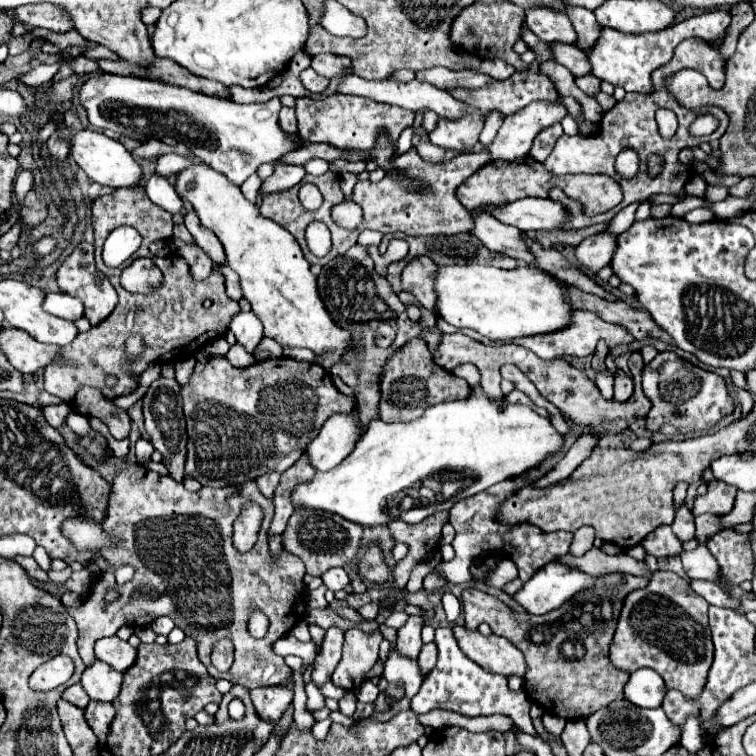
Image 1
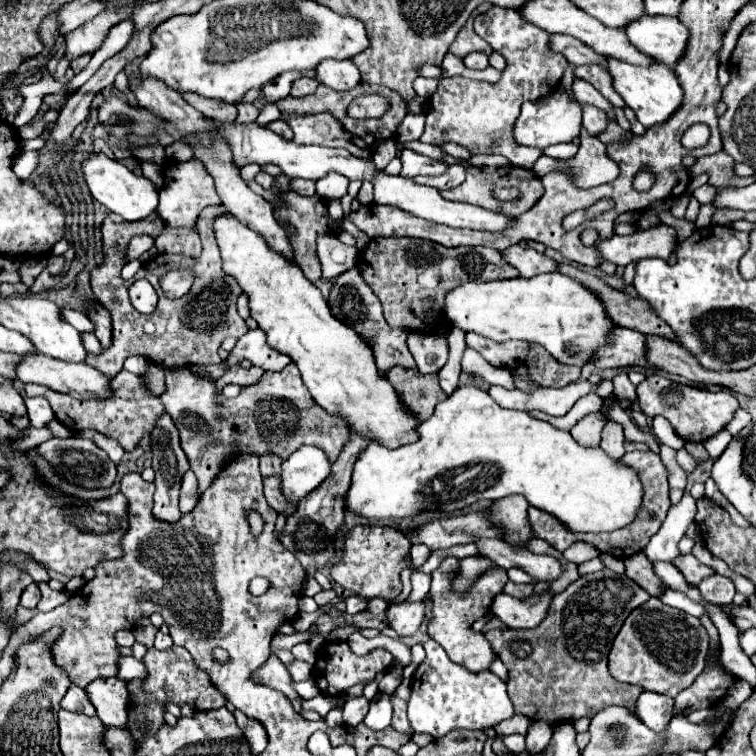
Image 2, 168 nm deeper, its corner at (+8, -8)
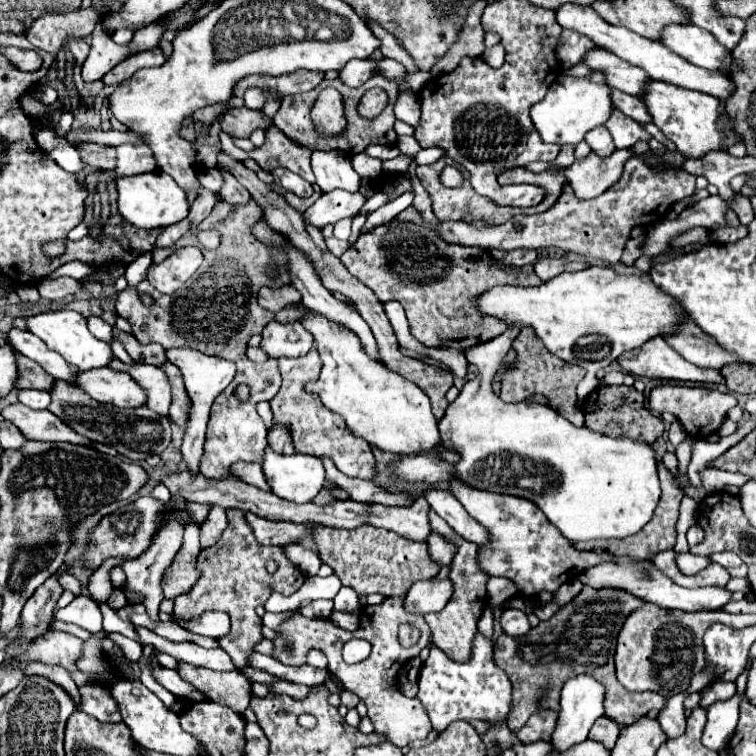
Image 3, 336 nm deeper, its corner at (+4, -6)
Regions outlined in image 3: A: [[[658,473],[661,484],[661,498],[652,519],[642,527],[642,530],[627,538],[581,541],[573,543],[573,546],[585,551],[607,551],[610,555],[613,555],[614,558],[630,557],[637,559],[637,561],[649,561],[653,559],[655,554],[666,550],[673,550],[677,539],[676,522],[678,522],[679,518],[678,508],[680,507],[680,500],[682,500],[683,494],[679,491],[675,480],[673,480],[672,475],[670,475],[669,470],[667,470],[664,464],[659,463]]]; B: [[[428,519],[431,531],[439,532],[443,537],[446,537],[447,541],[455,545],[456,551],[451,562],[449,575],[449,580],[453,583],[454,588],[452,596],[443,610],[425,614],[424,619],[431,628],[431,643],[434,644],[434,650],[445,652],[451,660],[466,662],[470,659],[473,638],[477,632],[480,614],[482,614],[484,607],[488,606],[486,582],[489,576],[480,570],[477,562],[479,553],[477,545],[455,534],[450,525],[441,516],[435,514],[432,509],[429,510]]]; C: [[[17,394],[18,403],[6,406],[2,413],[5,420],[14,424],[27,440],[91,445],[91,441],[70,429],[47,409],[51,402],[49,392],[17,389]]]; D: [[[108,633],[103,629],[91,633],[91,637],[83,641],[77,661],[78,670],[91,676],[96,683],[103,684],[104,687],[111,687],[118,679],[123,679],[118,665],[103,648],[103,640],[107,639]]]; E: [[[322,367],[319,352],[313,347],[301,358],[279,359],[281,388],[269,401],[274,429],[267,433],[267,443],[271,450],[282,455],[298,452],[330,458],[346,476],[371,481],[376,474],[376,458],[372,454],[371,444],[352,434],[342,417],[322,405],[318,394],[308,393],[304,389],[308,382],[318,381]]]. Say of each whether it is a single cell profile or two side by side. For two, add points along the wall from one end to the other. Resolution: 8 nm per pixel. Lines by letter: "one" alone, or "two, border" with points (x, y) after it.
A: one
B: one
C: two, border (18, 402), (20, 401), (34, 409), (46, 409)
D: one
E: two, border (274, 424), (284, 424), (290, 430), (290, 440), (295, 451)

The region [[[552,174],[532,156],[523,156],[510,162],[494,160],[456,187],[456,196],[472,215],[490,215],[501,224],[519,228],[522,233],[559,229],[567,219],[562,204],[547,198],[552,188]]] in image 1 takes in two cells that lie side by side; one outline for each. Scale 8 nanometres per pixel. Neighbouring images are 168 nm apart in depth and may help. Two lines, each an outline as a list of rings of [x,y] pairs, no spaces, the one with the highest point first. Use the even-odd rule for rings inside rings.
[[[523,156],[510,162],[497,159],[482,166],[480,170],[457,186],[456,196],[466,210],[472,211],[478,206],[503,205],[526,197],[547,198],[552,182],[554,182],[552,174],[547,171],[546,165],[532,156]]]
[[[526,197],[503,205],[482,205],[472,215],[490,215],[501,224],[519,228],[522,233],[559,229],[567,219],[562,204],[548,198]]]

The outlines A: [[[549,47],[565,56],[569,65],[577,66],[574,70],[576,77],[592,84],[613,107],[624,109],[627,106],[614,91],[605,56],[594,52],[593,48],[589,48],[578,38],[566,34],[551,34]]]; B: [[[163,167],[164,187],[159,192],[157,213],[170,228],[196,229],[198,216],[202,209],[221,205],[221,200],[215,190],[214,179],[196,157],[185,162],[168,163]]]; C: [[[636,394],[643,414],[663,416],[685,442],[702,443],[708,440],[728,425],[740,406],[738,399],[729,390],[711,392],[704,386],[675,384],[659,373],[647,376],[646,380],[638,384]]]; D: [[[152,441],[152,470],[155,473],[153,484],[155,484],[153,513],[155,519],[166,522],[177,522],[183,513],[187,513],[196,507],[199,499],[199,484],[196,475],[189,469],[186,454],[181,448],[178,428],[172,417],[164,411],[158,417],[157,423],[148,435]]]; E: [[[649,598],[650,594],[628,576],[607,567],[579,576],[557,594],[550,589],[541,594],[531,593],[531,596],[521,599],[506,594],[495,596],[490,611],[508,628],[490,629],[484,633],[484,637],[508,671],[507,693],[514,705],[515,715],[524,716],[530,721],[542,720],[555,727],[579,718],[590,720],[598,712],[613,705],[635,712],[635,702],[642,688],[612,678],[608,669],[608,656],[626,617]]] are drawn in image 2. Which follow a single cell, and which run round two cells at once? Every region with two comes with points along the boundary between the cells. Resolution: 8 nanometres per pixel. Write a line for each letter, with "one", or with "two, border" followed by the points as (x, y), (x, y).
A: two, border (577, 67), (580, 64), (595, 62), (606, 68)
B: one
C: one
D: two, border (188, 468), (182, 476), (178, 490), (178, 507), (183, 512)
E: two, border (555, 593), (545, 617), (539, 624), (530, 628), (508, 627)

